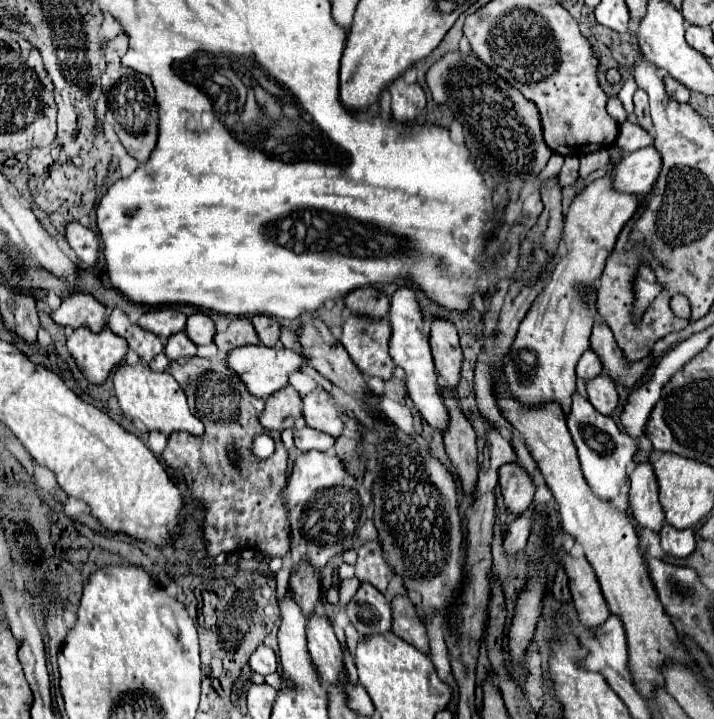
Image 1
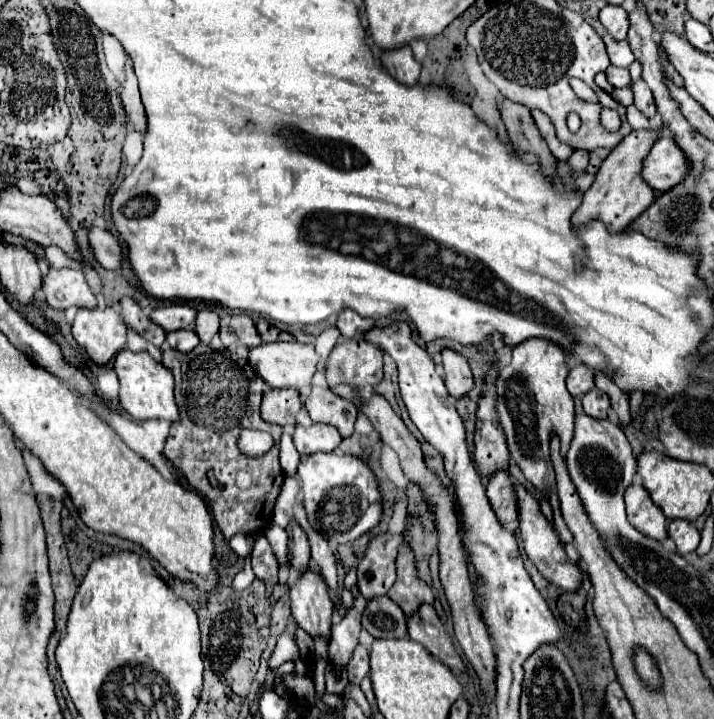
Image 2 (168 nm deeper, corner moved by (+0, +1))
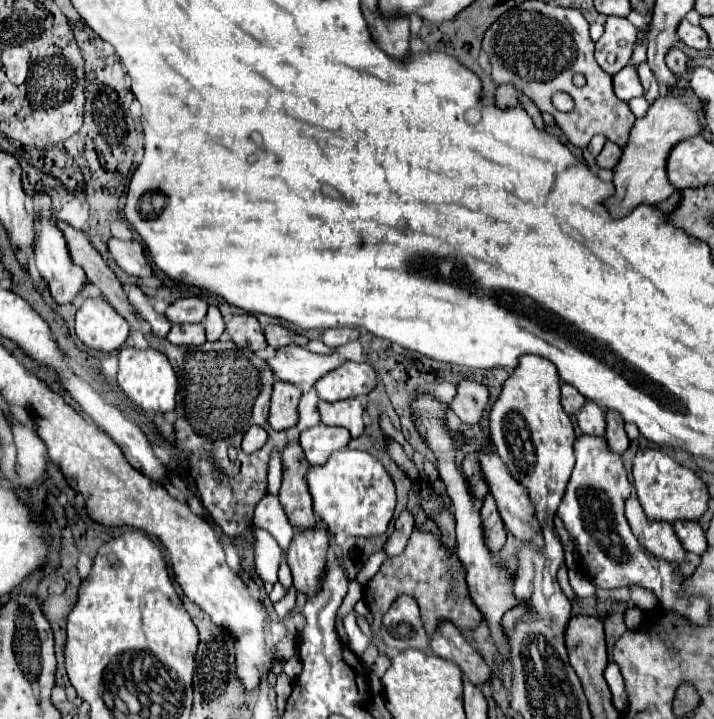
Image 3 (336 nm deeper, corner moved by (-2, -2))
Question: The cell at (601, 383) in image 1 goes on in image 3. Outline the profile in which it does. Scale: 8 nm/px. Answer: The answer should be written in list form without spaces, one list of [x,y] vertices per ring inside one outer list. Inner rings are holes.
[[[586,402],[582,410],[578,412],[578,426],[584,434],[592,436],[602,436],[606,430],[606,420],[604,420],[604,410],[596,402]]]

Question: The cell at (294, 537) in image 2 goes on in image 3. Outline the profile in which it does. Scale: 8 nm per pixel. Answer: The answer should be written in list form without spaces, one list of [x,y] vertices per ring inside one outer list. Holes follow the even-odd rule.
[[[288,444],[288,448],[282,452],[282,466],[284,478],[280,488],[280,504],[288,516],[288,522],[296,530],[310,530],[316,526],[316,518],[312,512],[312,496],[304,480],[310,464],[306,462],[298,444]]]

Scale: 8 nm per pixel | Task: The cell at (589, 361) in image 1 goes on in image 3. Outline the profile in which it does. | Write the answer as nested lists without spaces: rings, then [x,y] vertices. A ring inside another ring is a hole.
[[[562,384],[562,406],[568,414],[576,414],[586,404],[586,396],[582,396],[574,386]]]

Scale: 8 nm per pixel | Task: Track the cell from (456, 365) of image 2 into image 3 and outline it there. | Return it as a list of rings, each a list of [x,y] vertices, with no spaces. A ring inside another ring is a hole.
[[[460,380],[458,392],[450,404],[452,412],[466,424],[476,424],[488,404],[488,390],[480,382]]]

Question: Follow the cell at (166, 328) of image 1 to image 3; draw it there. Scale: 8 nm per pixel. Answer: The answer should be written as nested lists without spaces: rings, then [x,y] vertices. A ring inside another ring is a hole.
[[[192,296],[192,298],[176,300],[174,304],[168,306],[164,314],[172,324],[198,324],[198,322],[204,322],[206,310],[208,310],[208,304]]]

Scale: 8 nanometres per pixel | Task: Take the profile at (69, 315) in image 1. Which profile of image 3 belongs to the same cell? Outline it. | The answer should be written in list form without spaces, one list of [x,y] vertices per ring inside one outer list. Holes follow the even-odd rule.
[[[34,194],[32,202],[34,202],[34,212],[38,214],[38,220],[40,220],[40,234],[36,236],[36,242],[34,242],[36,268],[38,268],[40,276],[48,282],[48,288],[50,288],[50,294],[52,294],[54,302],[56,304],[70,304],[76,298],[76,294],[82,292],[88,286],[86,272],[70,262],[70,254],[68,254],[64,236],[62,236],[62,232],[56,228],[54,220],[52,220],[50,196],[48,194]]]

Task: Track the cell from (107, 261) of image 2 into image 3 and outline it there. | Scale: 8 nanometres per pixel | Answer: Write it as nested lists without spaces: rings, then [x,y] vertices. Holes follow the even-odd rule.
[[[118,238],[108,240],[108,250],[114,262],[130,276],[152,276],[152,270],[144,256],[144,246],[140,242],[124,242]]]

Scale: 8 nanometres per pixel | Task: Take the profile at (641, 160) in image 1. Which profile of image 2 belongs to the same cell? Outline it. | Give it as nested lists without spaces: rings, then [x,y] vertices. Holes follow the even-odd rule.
[[[666,129],[660,139],[654,143],[650,155],[644,159],[642,177],[656,191],[668,191],[676,183],[684,181],[690,171],[684,151],[672,139],[672,133]]]

